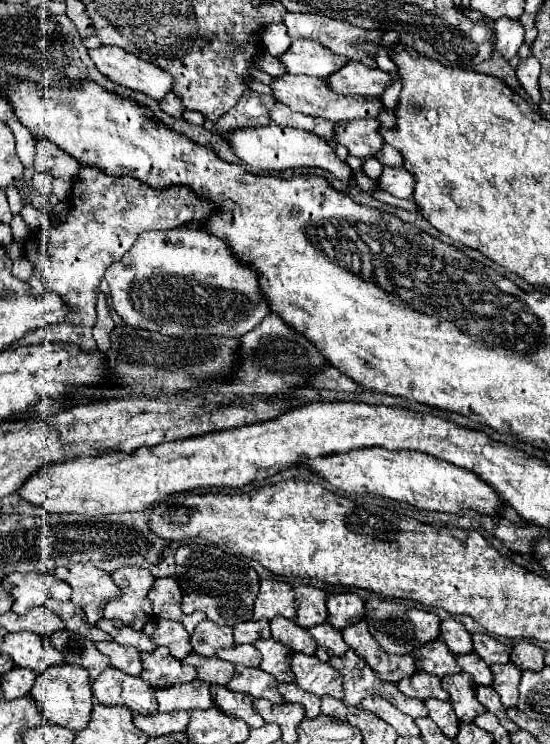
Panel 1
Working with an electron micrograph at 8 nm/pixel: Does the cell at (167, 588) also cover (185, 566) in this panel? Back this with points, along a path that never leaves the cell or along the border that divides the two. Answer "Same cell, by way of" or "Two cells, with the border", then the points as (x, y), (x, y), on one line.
Two cells, with the border (174, 577), (177, 579), (180, 589), (183, 593), (182, 611), (184, 613), (190, 614), (194, 611), (200, 610), (205, 613), (205, 616), (207, 618)

